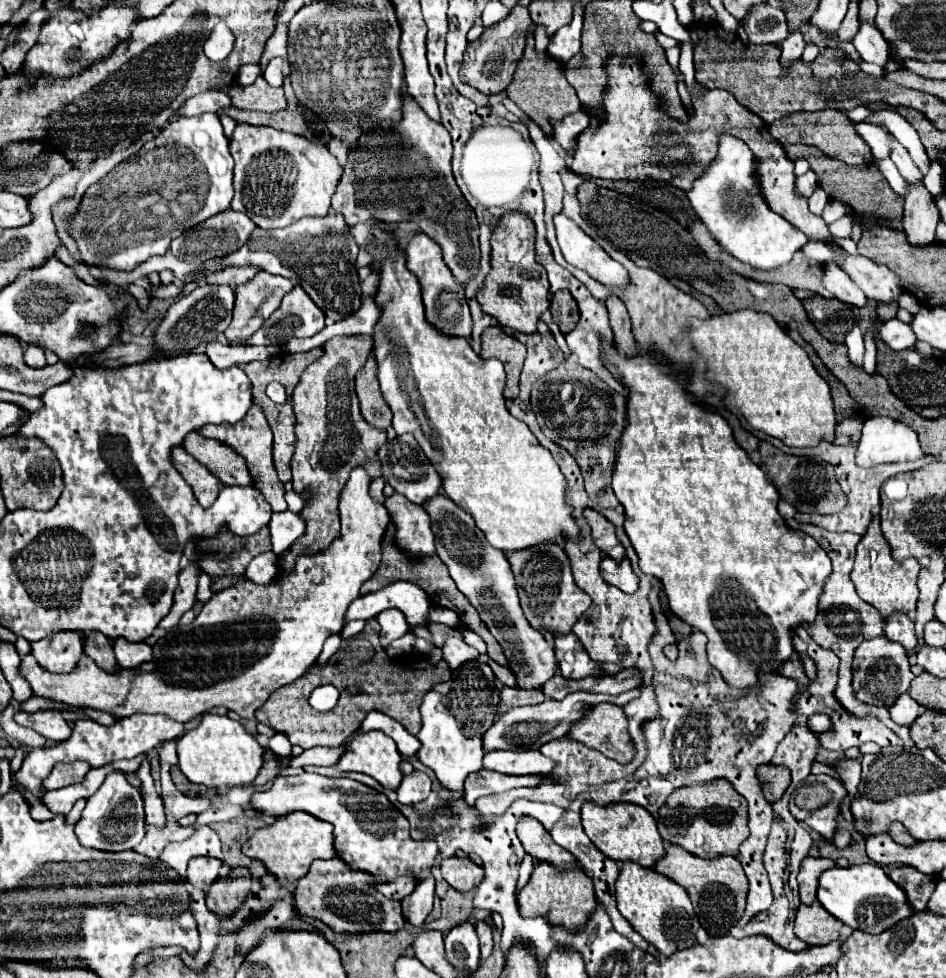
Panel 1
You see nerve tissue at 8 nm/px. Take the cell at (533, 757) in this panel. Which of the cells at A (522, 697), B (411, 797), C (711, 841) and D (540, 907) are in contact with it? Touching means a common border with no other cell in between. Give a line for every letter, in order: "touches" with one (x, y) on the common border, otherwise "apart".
A: apart
B: apart
C: apart
D: apart

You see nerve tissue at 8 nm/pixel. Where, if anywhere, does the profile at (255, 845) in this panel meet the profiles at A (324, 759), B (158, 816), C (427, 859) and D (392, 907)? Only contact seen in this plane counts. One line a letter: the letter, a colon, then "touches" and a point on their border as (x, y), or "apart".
A: apart
B: apart
C: touches (319, 820)
D: touches (311, 863)

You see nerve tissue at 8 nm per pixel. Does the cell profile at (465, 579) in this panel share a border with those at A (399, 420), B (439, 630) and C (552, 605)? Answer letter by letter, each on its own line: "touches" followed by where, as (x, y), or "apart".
A: touches (473, 520)
B: apart
C: touches (520, 604)

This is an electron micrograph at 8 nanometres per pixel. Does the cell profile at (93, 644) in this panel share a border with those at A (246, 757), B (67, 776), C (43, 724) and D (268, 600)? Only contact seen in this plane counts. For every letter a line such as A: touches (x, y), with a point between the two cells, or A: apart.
A: apart
B: apart
C: apart
D: touches (99, 665)

